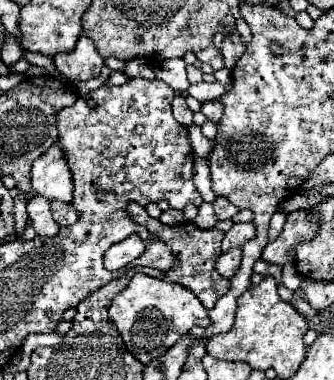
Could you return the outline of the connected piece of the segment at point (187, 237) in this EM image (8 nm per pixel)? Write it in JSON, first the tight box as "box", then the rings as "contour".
{"box":[129,202,229,310],"contour":[[[129,202],[129,218],[141,226],[145,226],[151,234],[159,236],[159,240],[163,240],[175,254],[177,258],[177,266],[173,266],[169,272],[165,272],[165,280],[169,282],[177,282],[177,284],[185,284],[185,288],[189,288],[191,292],[195,292],[195,296],[203,302],[203,306],[207,306],[209,310],[215,306],[215,302],[227,292],[229,288],[229,280],[223,278],[221,274],[217,274],[215,270],[215,260],[219,254],[219,244],[221,244],[221,234],[215,228],[203,230],[199,226],[195,226],[193,222],[185,222],[179,226],[167,226],[161,220],[155,220],[147,214],[147,210],[143,206],[139,206],[137,202]]]}

